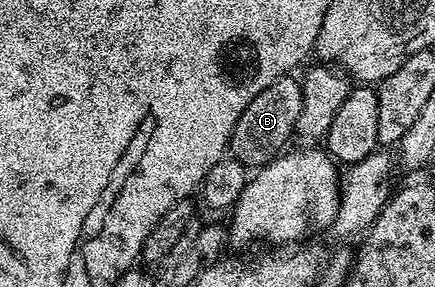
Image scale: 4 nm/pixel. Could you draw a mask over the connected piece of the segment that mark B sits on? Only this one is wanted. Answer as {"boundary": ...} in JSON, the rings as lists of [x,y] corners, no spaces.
{"boundary":[[[291,74],[284,75],[274,85],[266,85],[246,109],[242,109],[242,117],[238,117],[238,125],[234,125],[234,133],[230,144],[231,158],[237,159],[239,163],[249,169],[265,167],[270,161],[274,161],[289,146],[288,138],[291,140],[296,134],[296,122],[302,113],[302,83],[299,78]]]}

